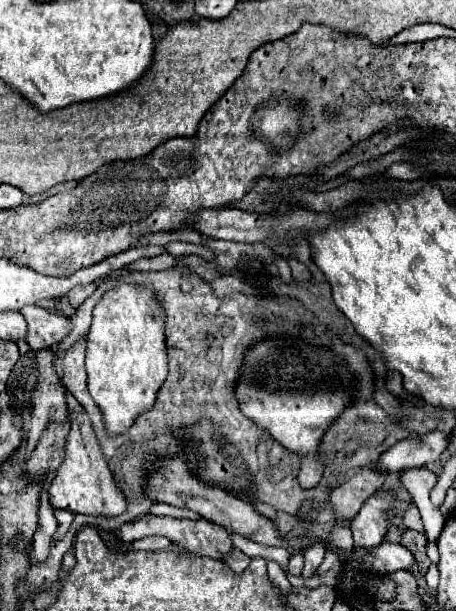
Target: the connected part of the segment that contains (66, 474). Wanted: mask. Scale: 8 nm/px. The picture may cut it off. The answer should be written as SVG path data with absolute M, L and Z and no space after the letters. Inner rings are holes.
M68 396L68 416L70 416L70 432L66 436L64 460L56 470L56 476L48 484L50 504L54 508L64 508L80 514L104 514L118 516L126 510L126 500L122 492L112 482L112 474L108 464L104 464L104 456L100 454L100 446L96 442L92 424L84 414L84 408L76 402L76 398Z

